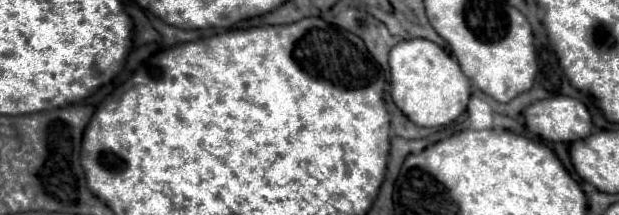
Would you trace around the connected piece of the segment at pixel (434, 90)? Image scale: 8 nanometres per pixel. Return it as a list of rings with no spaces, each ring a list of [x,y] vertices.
[[[408,39],[400,41],[390,51],[390,85],[392,85],[392,99],[396,107],[416,125],[420,127],[440,127],[448,125],[454,119],[458,119],[468,105],[470,99],[470,81],[466,75],[462,75],[462,69],[458,67],[458,61],[452,59],[442,47],[428,39]]]

